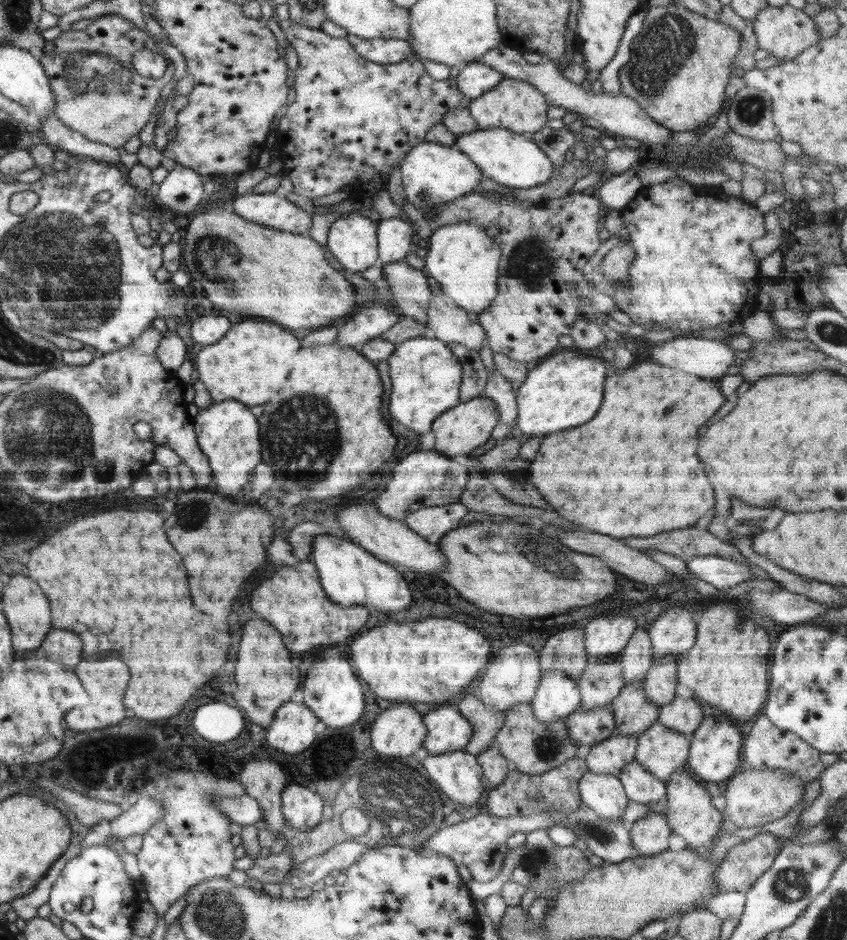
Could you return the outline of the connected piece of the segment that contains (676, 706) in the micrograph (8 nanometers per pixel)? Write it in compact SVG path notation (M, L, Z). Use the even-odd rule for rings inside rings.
M678 696L672 699L670 704L659 709L657 722L680 734L690 736L700 726L704 717L702 706L694 697Z

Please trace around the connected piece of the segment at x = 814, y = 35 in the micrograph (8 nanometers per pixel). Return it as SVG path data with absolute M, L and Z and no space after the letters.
M789 4L781 7L766 6L764 10L760 10L752 24L758 48L768 51L771 56L780 58L784 62L794 60L803 50L814 46L823 38L822 33L818 31L818 27L814 23L814 19L804 13L802 9L792 7Z

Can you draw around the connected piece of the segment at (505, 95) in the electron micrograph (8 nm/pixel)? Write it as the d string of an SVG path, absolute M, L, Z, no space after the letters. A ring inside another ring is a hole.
M507 77L498 82L498 86L472 99L467 109L479 128L504 128L529 137L545 127L548 122L548 117L546 117L548 106L546 97L534 85Z

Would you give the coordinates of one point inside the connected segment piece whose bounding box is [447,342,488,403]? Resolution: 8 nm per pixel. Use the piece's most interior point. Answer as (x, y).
(474, 374)

